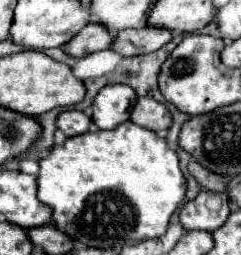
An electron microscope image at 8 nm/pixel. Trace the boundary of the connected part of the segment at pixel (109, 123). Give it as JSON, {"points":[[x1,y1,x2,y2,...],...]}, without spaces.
{"points":[[105,85,93,101,93,123,99,129,113,129,129,119,129,111,137,101,137,93,129,85]]}

